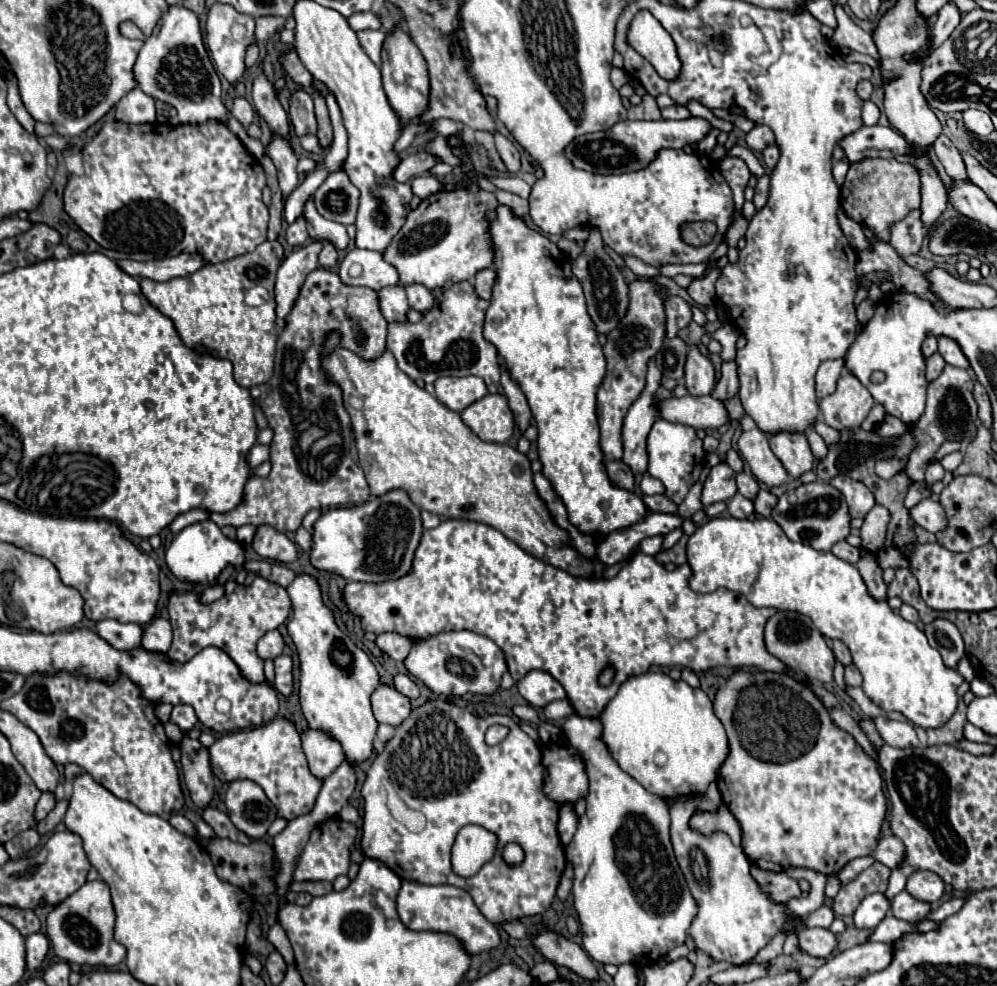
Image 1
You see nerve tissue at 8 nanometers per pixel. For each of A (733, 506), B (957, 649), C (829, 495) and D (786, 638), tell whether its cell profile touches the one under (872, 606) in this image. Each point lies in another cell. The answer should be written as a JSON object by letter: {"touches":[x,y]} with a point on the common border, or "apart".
{"A":{"touches":[736,517]},"B":{"touches":[938,652]},"C":{"touches":[795,540]},"D":{"touches":[810,618]}}

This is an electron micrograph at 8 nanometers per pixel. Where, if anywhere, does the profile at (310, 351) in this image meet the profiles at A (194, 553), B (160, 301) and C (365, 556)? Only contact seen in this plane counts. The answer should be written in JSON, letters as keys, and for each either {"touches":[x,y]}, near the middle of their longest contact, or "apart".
{"A":{"touches":[214,522]},"B":{"touches":[273,360]},"C":{"touches":[347,505]}}

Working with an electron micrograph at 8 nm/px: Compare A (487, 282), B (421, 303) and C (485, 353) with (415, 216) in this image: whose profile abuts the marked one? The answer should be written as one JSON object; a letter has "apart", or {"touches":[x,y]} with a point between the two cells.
{"A":{"touches":[481,270]},"B":{"touches":[420,284]},"C":{"touches":[453,284]}}

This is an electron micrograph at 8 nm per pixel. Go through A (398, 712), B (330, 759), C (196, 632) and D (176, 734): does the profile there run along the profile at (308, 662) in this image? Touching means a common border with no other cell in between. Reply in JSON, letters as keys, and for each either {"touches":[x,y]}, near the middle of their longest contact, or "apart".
{"A":{"touches":[371,706]},"B":{"touches":[330,736]},"C":{"touches":[290,602]},"D":"apart"}

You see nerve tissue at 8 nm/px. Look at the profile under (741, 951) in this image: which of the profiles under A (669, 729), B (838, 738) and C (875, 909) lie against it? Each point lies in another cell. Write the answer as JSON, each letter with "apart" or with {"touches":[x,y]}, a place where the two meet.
{"A":{"touches":[700,792]},"B":{"touches":[720,793]},"C":"apart"}

